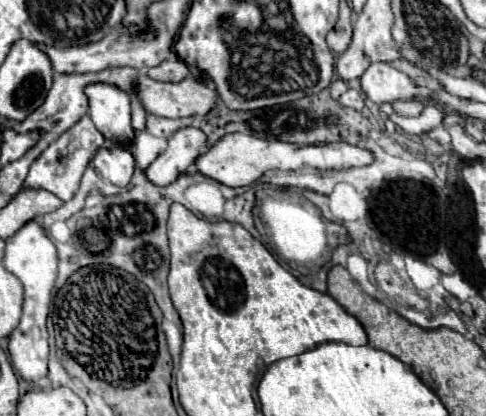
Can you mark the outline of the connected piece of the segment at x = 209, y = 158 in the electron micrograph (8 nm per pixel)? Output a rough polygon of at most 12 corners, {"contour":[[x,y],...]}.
{"contour":[[226,134],[198,172],[248,186],[266,170],[372,164],[366,148],[332,142],[290,146]]}

